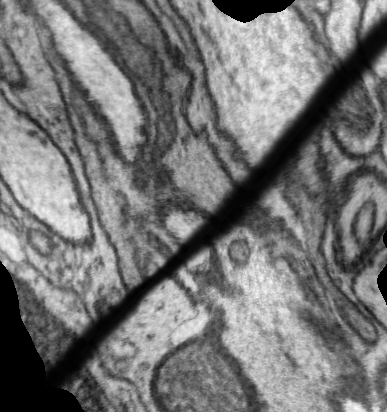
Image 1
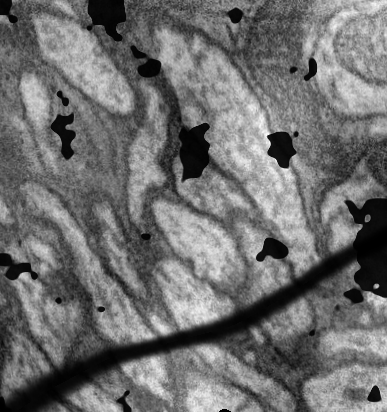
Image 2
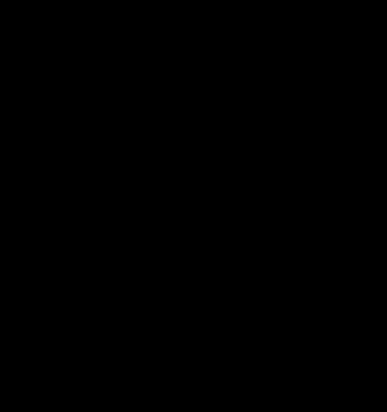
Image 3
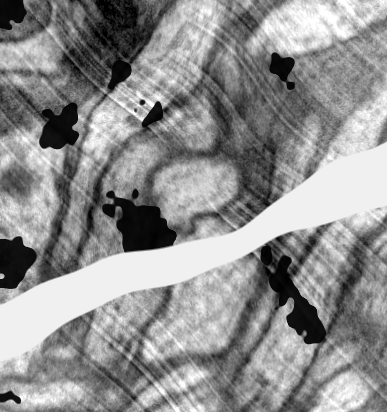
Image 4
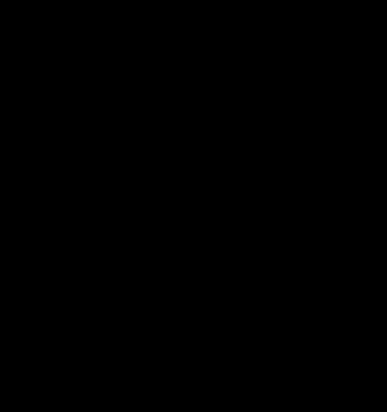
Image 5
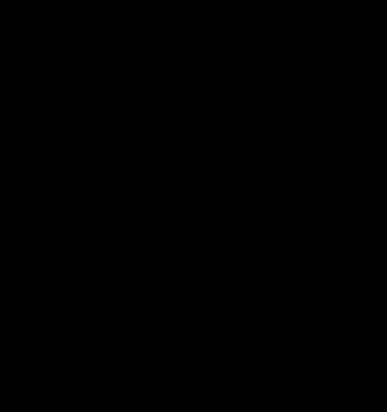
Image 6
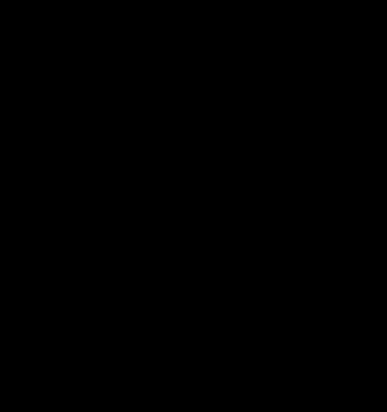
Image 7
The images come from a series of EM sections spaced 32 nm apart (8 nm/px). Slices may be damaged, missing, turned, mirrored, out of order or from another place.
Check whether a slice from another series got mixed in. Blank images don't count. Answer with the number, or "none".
1

